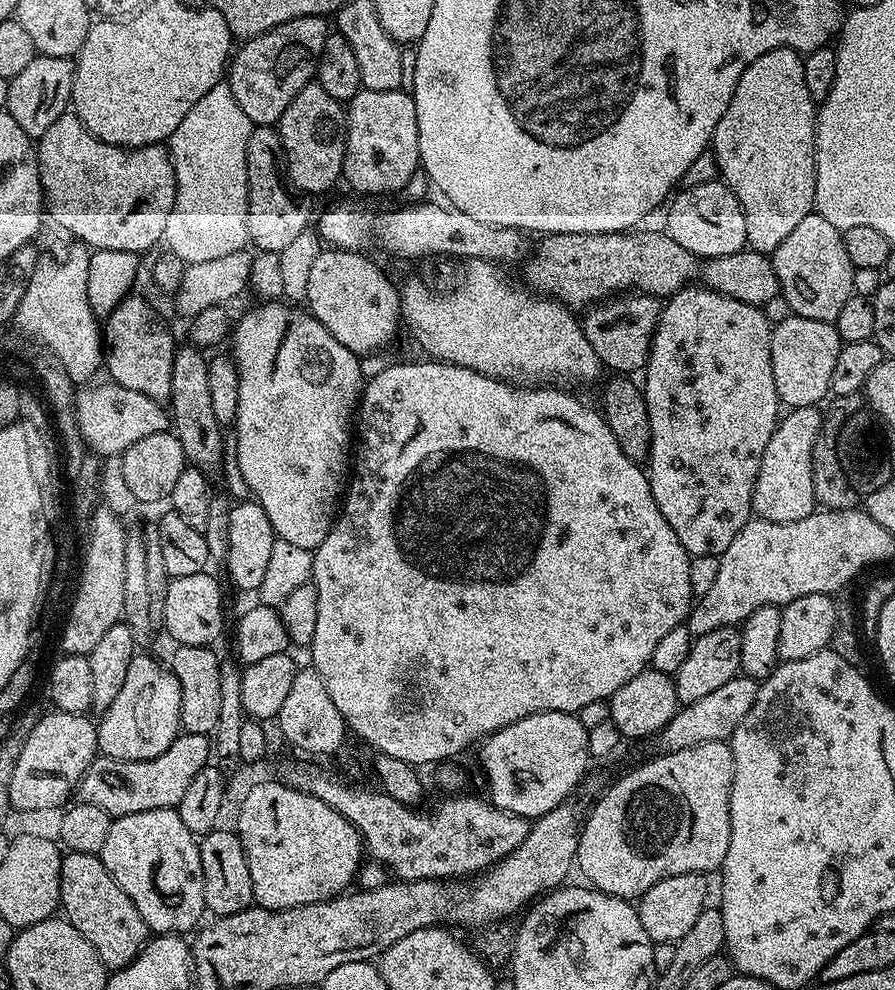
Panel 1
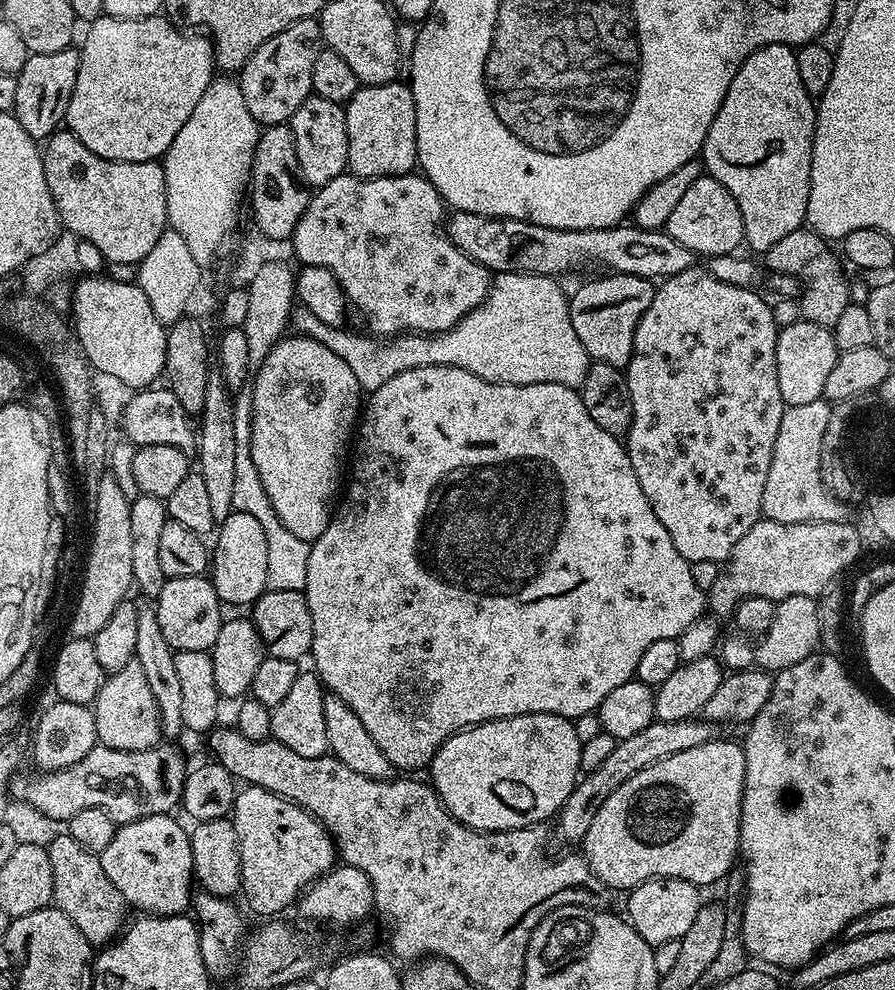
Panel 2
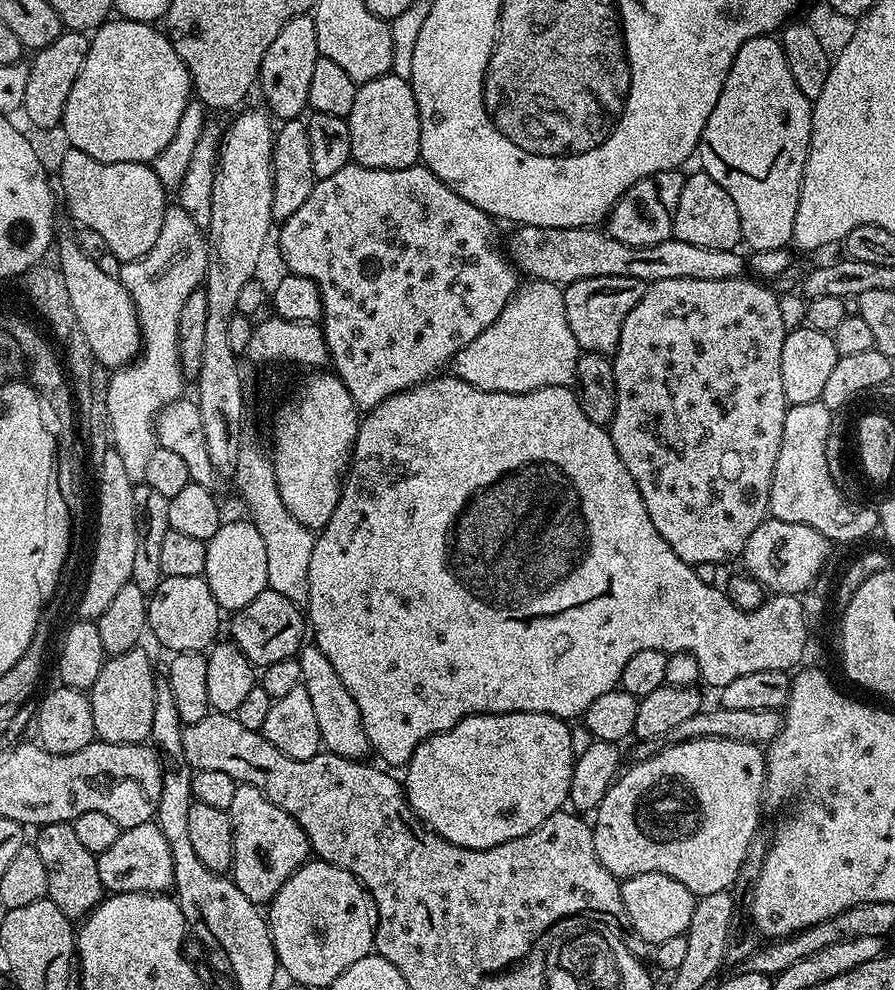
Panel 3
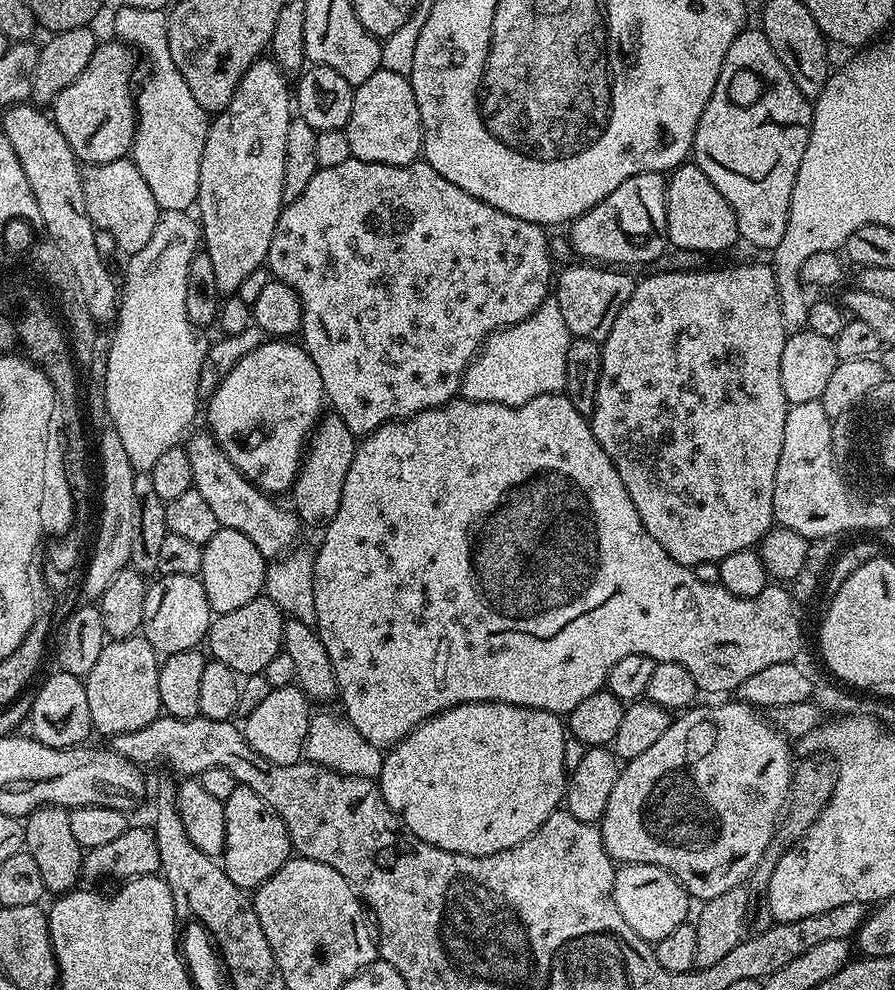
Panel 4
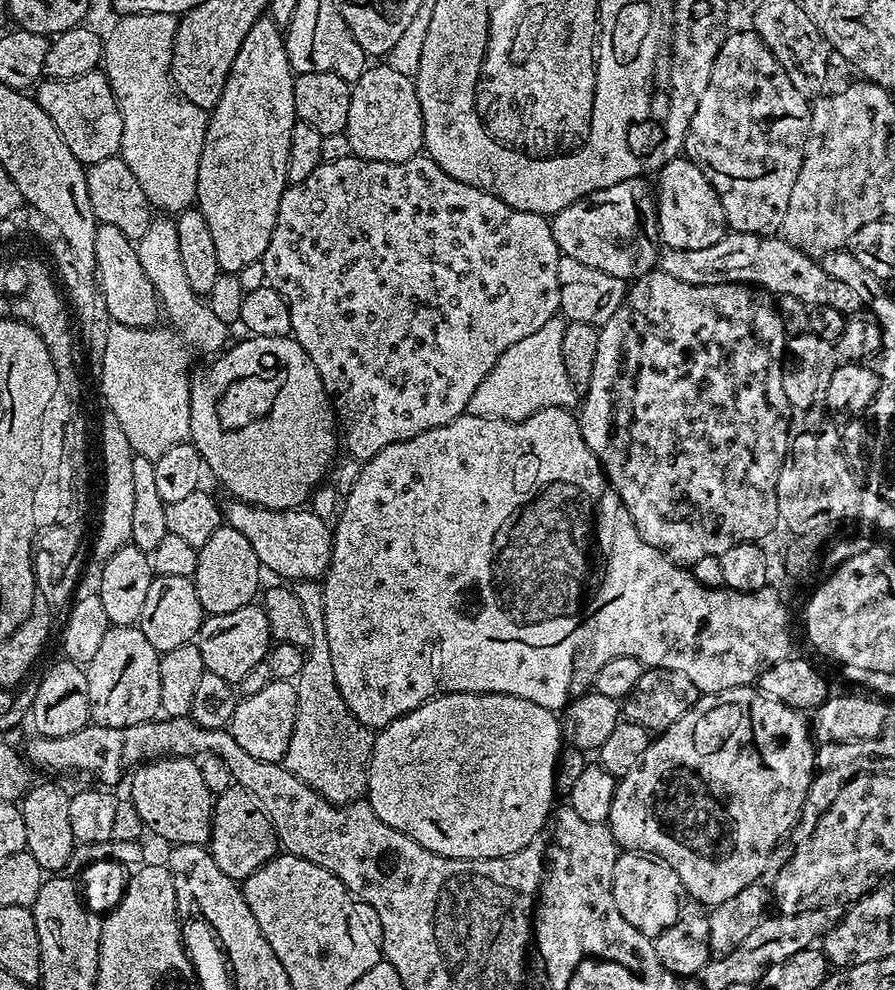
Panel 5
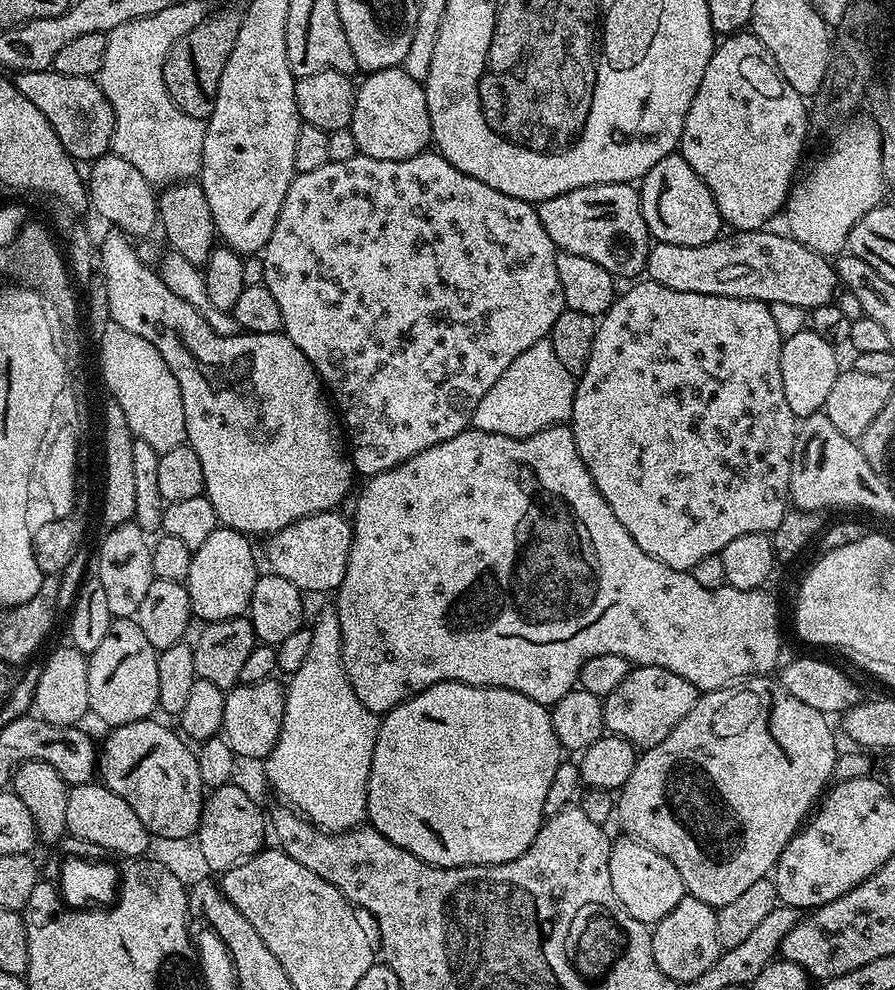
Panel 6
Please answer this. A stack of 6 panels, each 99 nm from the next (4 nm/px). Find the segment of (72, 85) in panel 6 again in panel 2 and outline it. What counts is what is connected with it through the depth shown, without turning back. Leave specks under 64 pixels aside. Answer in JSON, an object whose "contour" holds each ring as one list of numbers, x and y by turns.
{"contour":[[101,14,91,21,87,28,88,33,84,36,84,45,79,45,78,48,80,53,78,78,74,82,74,94,70,94,70,102,68,103,67,131,73,132,78,138,78,142,82,142,82,146,86,146,86,150,94,150,94,154,98,154,98,158,117,160,118,162,142,162,143,164,148,160,159,161,171,143,174,142,174,138,177,137,179,130,185,125,187,118,193,113,194,106,197,106,198,102,201,101,202,96,206,94,206,90,213,82,217,66,216,53,212,51,212,40,204,34,201,34,201,36,187,36,186,33,179,32,164,17,164,14,147,16,137,20,123,20,122,18]]}

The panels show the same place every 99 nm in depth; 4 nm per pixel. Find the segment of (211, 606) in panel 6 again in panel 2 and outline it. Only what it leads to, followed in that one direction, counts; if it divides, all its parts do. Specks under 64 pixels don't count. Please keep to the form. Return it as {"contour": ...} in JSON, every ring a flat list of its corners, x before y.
{"contour":[[235,510,219,521,215,529,216,545,210,548,210,579,214,590,218,594,221,605,255,604,261,594,268,588,266,582,266,534,258,518,245,512]]}

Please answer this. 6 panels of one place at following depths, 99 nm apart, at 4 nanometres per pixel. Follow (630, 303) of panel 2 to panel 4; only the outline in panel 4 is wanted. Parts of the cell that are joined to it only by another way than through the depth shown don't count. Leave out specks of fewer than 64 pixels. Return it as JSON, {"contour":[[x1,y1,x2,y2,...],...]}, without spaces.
{"contour":[[588,262,569,263,564,273,554,280,554,298,558,302,558,310,562,310,562,318,569,332,577,340,594,340,603,342,610,334,610,326,614,326,614,318,626,306,630,294,636,289,637,281,627,276,627,271,617,270,612,266,593,266]]}

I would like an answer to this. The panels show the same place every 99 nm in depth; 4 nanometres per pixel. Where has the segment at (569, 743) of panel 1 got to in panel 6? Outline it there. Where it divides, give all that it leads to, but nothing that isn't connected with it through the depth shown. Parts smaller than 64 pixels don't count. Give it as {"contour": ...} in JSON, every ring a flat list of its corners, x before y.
{"contour":[[447,680,441,684,430,686,416,696,404,700,396,708,383,713,378,730,378,738,374,742,374,758,370,766,368,779,368,815,367,823,377,828,394,846,402,846,410,854,414,854,427,864,436,868,465,868,471,864,501,864,518,858,534,842,541,824,546,817,546,793,550,790,550,782,554,778,554,770,562,762,562,749,554,734,551,711,545,705,526,698,526,694,518,694,509,688,479,688,473,684,463,684]]}

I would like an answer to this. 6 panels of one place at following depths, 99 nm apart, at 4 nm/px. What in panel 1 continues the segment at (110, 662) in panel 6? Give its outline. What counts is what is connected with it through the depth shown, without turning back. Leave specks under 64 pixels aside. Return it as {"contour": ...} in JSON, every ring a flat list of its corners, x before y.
{"contour":[[137,654,126,670,126,682,114,702,96,724,96,746,99,755,115,760,149,760,158,758,181,735,180,707,182,694,178,678,171,667,159,664,152,656]]}

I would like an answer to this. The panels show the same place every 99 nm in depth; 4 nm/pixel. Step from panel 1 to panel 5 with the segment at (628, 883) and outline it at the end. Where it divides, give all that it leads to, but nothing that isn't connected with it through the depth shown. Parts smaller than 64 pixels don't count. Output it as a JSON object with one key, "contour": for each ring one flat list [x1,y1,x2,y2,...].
{"contour":[[738,686,730,690,722,690,721,692,706,692,701,695,699,700,694,702,694,706,690,710,686,710,686,714,682,714,682,718,678,718,678,722,674,722,674,726,665,728,663,732,659,733,649,743,646,754,642,754,642,758,634,767,625,774,619,777,616,785,616,793,614,794,614,802,610,802,610,814,606,821,608,829,614,834,617,845,626,852,643,852,649,856,656,857,657,860,663,860,664,863,669,864,673,870,678,874,678,878,682,878,682,886,685,893,689,897,692,896,696,900,701,900,707,906,715,906,726,902,726,898,734,898,734,894,739,894,741,890,746,890,746,886,757,883,762,874,762,866,766,862,766,858,770,854,770,850,774,850,774,846,780,843,781,840,787,837,792,828,796,824,798,814,802,810,802,802,806,798,806,790,810,790,810,782,812,781,812,773,816,771,816,749,817,745,812,739,809,723,806,721,806,716,803,711,786,706,782,702,778,702,778,698,770,698,765,692,761,692,756,686]]}

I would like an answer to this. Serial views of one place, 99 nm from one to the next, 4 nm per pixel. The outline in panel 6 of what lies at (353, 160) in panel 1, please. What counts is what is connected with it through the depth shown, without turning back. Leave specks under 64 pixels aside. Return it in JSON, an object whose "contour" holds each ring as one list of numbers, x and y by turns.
{"contour":[[403,67,370,72,363,79,356,88,350,125,357,153,379,160,405,160,425,151,432,138,432,127,423,83,410,78]]}

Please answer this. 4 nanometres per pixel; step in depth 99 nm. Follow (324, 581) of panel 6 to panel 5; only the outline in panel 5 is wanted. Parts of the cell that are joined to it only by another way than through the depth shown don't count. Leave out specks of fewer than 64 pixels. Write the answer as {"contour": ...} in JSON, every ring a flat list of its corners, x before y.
{"contour":[[235,498,229,499,222,508,222,520,225,525,234,530,238,530,238,534,242,534,242,538,246,538,246,542,250,542,250,546,254,546,254,554,258,554,261,569,273,572,276,576,285,576,288,582,297,580,320,580,324,573,328,571,330,566,330,558,332,557,332,534,333,529,330,527,329,521,318,518,318,514,314,514,307,507,299,508,258,508,254,504,248,504,244,500]]}

